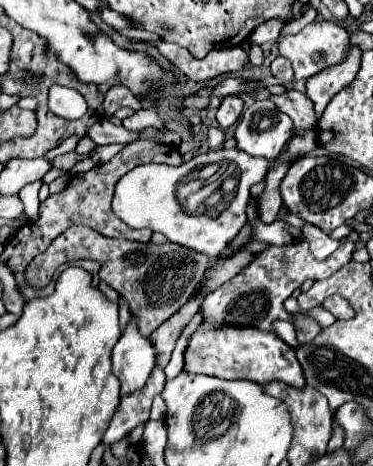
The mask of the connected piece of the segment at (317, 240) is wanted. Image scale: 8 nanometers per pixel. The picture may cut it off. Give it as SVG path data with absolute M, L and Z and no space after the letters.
M305 225L303 227L303 239L309 241L311 245L311 253L315 259L323 261L325 257L329 257L337 247L339 247L339 241L327 237L323 231L319 231L319 227L315 225Z

